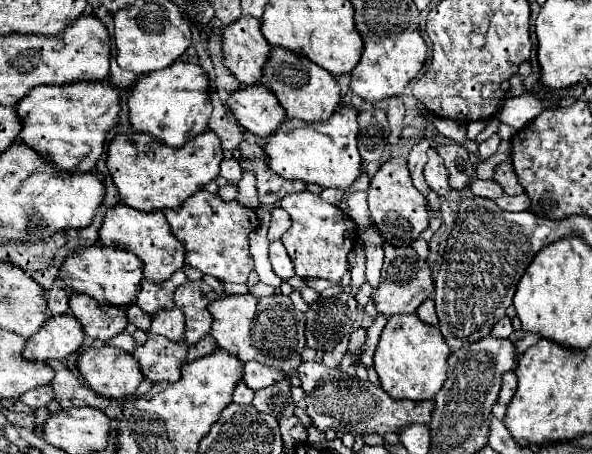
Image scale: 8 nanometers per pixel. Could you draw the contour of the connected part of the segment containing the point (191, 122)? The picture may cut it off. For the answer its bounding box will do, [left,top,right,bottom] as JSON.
[129,60,211,148]

